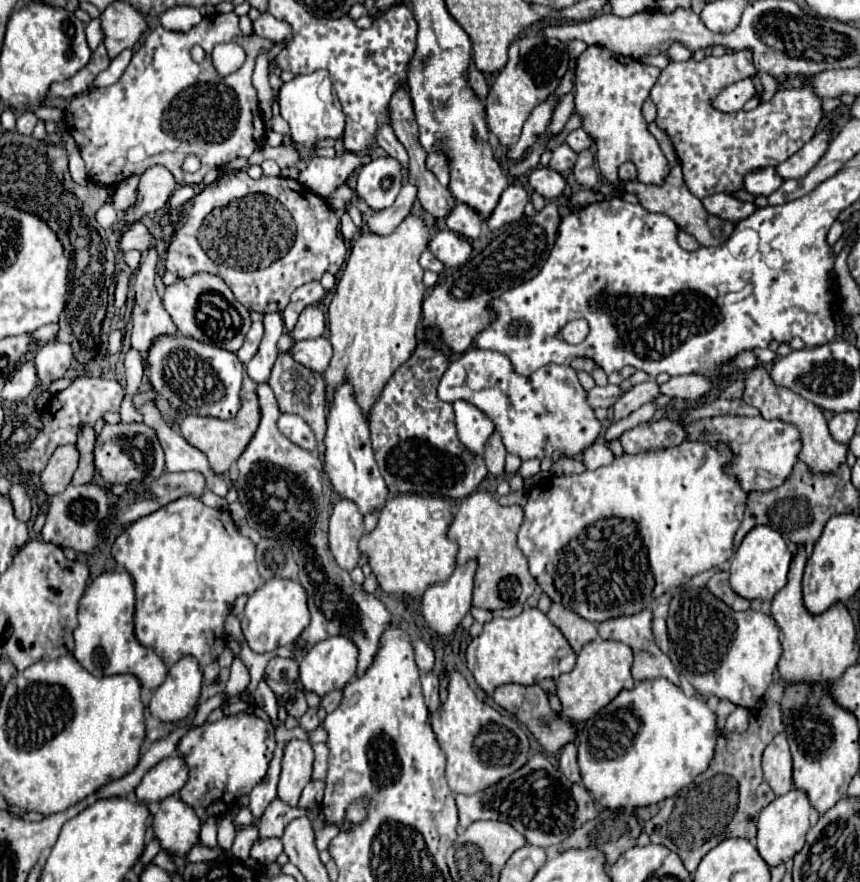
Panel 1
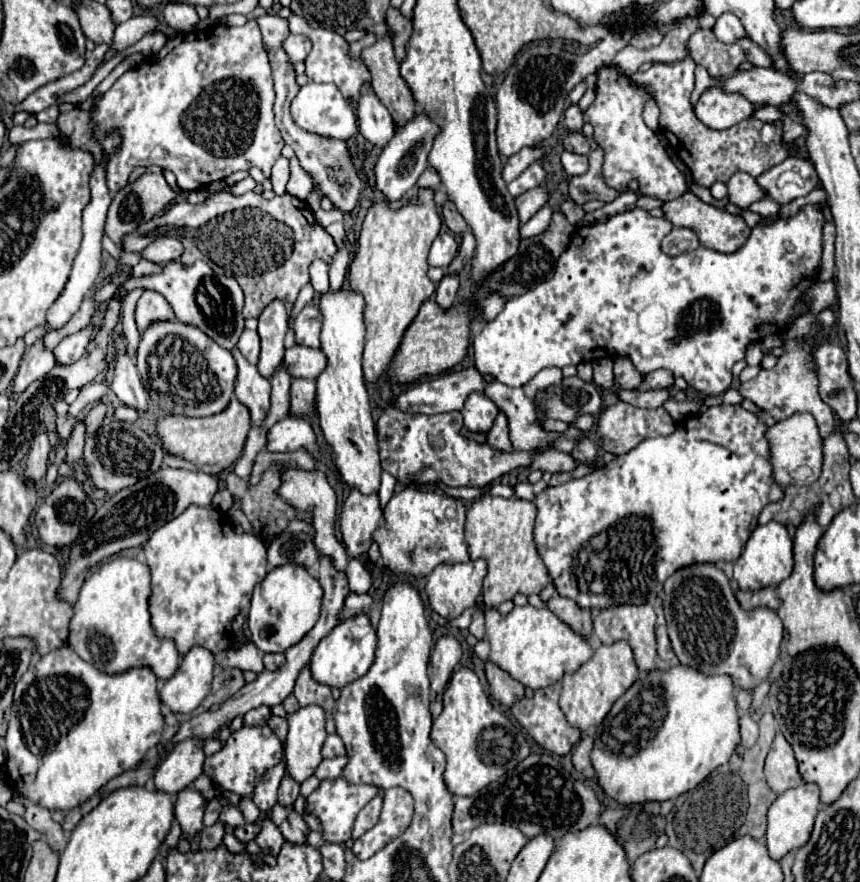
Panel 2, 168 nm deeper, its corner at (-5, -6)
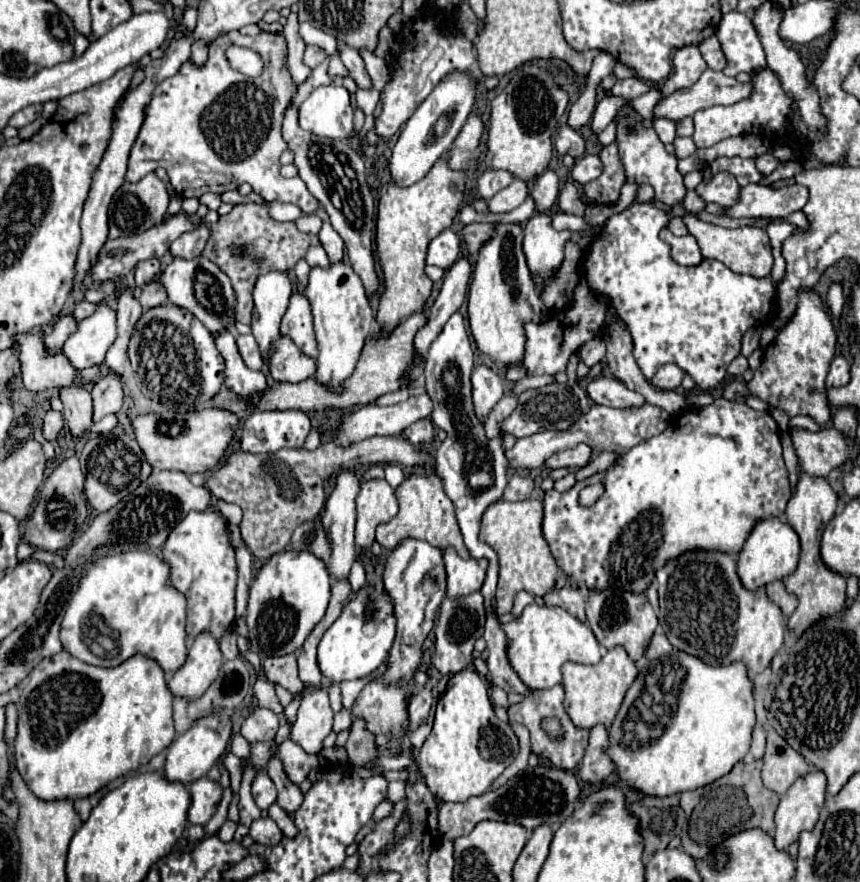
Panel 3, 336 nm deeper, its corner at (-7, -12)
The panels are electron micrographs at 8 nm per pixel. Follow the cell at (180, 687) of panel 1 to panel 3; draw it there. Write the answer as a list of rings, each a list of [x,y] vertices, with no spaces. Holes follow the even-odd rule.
[[[208,632],[196,636],[184,666],[176,670],[168,682],[170,692],[174,694],[174,698],[184,700],[200,698],[218,676],[220,664],[222,654],[218,642]]]

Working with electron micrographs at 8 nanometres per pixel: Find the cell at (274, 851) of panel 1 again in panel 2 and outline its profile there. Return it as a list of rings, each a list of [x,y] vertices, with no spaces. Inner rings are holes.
[[[262,818],[262,822],[260,822],[260,832],[258,832],[258,836],[254,838],[254,842],[256,842],[266,854],[276,856],[276,852],[280,852],[282,844],[284,844],[284,836],[282,836],[282,832],[278,830],[278,826],[276,826],[270,818]]]

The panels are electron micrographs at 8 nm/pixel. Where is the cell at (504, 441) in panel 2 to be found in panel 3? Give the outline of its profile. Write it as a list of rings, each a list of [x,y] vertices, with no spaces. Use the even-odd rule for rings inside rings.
[[[504,394],[502,400],[496,404],[496,408],[490,412],[486,424],[484,424],[484,430],[486,430],[486,436],[488,438],[498,438],[498,426],[502,426],[502,422],[514,412],[514,406],[516,406],[516,396],[510,396],[510,394]]]

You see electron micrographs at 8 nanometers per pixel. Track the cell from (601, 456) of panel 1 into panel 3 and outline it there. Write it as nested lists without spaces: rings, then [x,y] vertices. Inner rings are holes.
[[[578,444],[572,450],[564,450],[564,452],[554,454],[552,458],[546,460],[544,466],[548,466],[548,468],[582,468],[590,462],[590,456],[592,456],[590,446]]]

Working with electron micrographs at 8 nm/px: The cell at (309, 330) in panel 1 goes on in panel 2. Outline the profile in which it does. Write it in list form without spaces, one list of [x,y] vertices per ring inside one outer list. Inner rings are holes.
[[[316,304],[304,306],[294,316],[292,328],[298,344],[308,348],[320,348],[320,310],[316,308]]]

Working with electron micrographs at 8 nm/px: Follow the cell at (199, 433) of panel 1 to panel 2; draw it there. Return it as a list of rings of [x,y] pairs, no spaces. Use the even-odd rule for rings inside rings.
[[[232,398],[222,412],[206,416],[206,418],[188,418],[188,416],[168,414],[156,420],[156,434],[162,440],[162,450],[196,464],[202,472],[212,476],[236,464],[236,460],[242,454],[248,430],[250,430],[250,412],[236,398]]]

